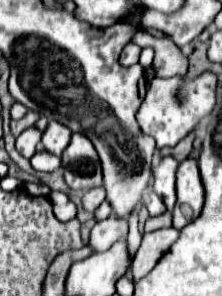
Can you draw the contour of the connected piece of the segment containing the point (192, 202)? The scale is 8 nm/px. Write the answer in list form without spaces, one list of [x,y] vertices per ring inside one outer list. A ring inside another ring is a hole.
[[[187,158],[177,170],[177,204],[183,208],[173,210],[173,228],[181,230],[193,222],[203,208],[203,184],[197,160]]]

